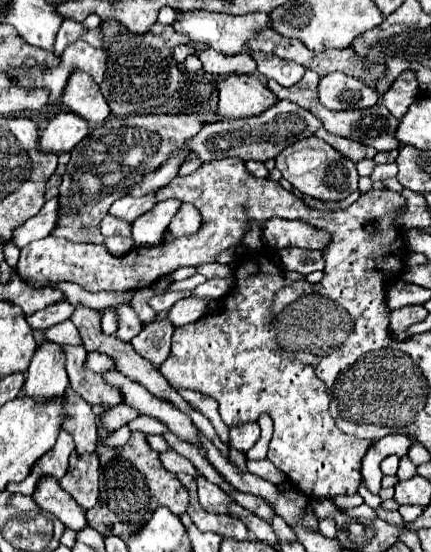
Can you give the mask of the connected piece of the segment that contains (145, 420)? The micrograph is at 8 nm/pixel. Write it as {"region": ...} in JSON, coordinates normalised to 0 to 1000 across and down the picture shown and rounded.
{"region":[[[320,752],[311,763],[297,766],[297,774],[302,774],[302,781],[329,781],[339,788],[348,788],[348,784],[376,788],[376,784],[390,781],[390,774],[376,763],[357,759],[357,755],[343,755],[343,752]]]}

